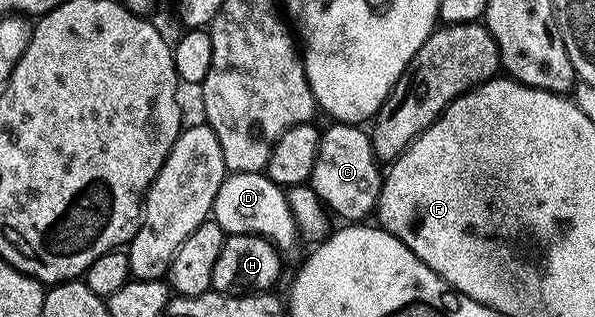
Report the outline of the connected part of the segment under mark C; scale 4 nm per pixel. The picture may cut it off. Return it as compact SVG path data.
M332 124L329 130L325 129L320 135L320 151L318 152L318 164L314 164L314 176L311 189L316 189L316 194L328 206L340 210L343 206L352 206L351 221L356 224L364 224L373 217L374 211L380 205L380 193L384 190L385 175L380 174L382 163L376 156L376 149L372 147L372 136L367 129L356 124Z

